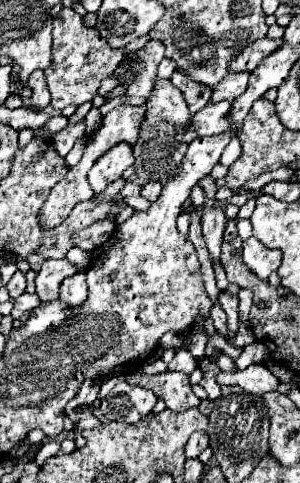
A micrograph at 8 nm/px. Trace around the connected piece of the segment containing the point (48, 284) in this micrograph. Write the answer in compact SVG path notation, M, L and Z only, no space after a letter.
M49 259L43 263L41 271L37 273L35 285L37 285L37 297L45 303L59 299L59 285L65 277L75 273L75 265L67 259Z

